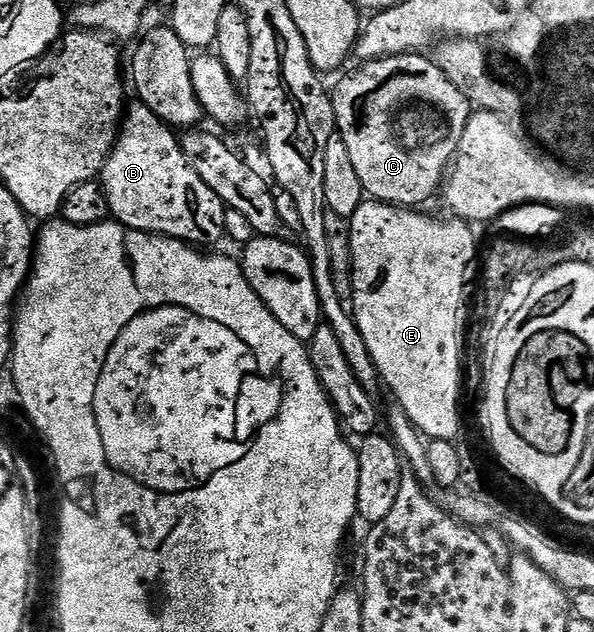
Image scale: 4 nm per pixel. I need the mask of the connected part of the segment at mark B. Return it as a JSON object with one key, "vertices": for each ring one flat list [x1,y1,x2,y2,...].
{"vertices":[[133,102,127,105,122,116,122,127,119,129,116,142,104,161,102,187,108,199,109,213,119,223,139,232,151,232,158,236,171,236,193,246,208,246,225,239,224,218,226,209,222,198,198,178,198,170,186,162,186,154,180,145,180,136,169,125,164,123,154,110,145,104]]}

